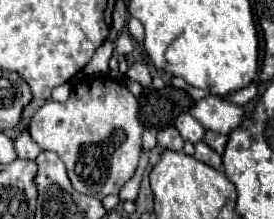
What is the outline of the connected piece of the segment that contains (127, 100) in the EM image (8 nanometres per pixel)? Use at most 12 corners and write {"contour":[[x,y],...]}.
{"contour":[[108,75],[44,103],[28,129],[76,191],[122,189],[142,153],[138,101]]}

